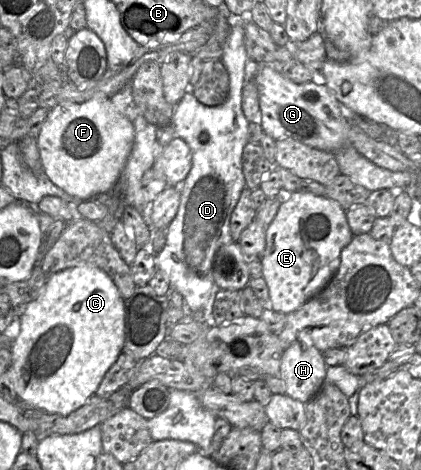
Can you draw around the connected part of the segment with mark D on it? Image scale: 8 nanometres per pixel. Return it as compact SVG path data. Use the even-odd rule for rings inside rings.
M244 19L232 27L227 37L220 59L229 75L229 94L227 100L215 107L200 103L189 90L175 106L171 122L175 136L183 139L192 152L192 165L188 175L180 186L180 203L176 216L166 229L166 242L161 252L155 255L156 269L165 274L169 285L178 291L192 312L202 310L212 294L218 290L212 275L212 264L217 250L233 242L230 235L230 216L236 206L242 190L247 187L242 172L242 153L247 142L249 122L242 111L242 92L245 84L245 66L251 60L245 48ZM201 133L208 133L206 143L199 141Z

